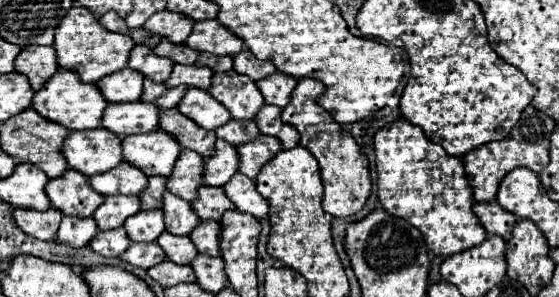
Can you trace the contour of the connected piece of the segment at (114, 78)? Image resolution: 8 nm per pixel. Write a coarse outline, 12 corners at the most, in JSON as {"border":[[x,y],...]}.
{"border":[[123,68],[99,78],[95,86],[107,102],[141,98],[139,72]]}

